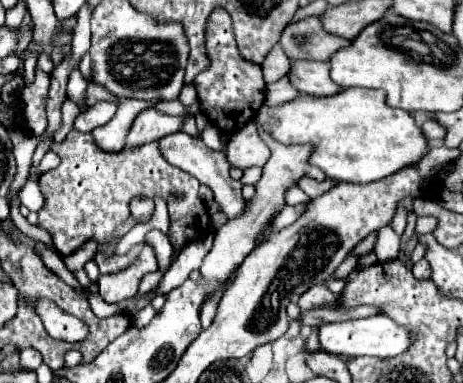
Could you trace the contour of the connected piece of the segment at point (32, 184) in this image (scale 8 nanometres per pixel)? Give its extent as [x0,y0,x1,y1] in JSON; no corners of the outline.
[19,177,44,212]

